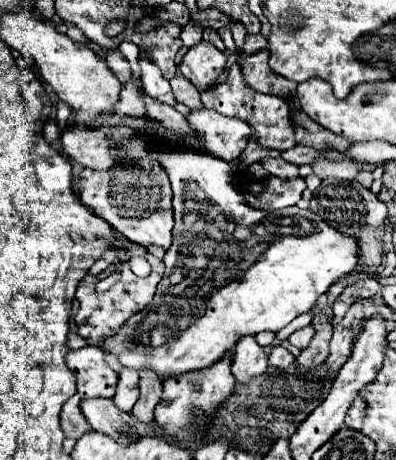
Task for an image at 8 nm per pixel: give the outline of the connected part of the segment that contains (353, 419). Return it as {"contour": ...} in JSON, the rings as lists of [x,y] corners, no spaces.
{"contour":[[[355,399],[355,401],[351,403],[351,409],[347,411],[345,427],[359,431],[361,423],[363,423],[363,399]]]}

